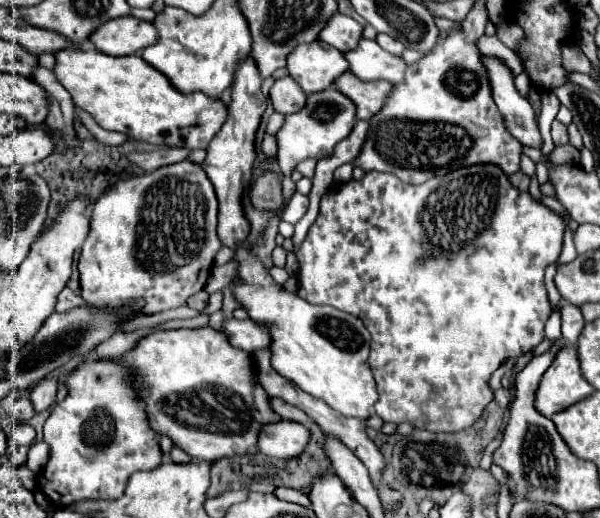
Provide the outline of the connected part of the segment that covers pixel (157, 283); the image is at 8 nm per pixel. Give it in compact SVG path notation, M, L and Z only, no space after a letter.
M188 160L158 168L150 174L120 180L118 184L106 188L92 208L90 232L82 244L78 272L80 272L80 296L88 306L110 308L116 312L120 306L144 298L146 306L124 320L136 316L150 316L170 308L180 308L186 300L206 286L210 270L214 266L214 256L220 250L220 240L216 236L216 216L218 200L214 186L204 174L202 166Z

